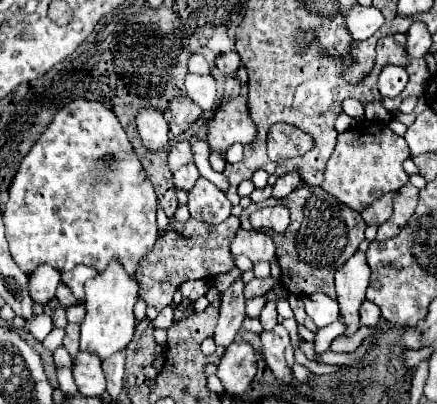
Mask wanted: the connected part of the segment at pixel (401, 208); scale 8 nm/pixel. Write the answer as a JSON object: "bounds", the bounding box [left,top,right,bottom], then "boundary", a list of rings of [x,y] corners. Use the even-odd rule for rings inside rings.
{"bounds":[377,183,419,241],"boundary":[[[405,183],[397,191],[397,197],[393,201],[393,215],[389,221],[379,225],[377,241],[387,241],[387,239],[393,239],[399,235],[399,231],[407,225],[407,221],[415,213],[417,197],[419,197],[419,189],[415,189],[411,183]]]}

